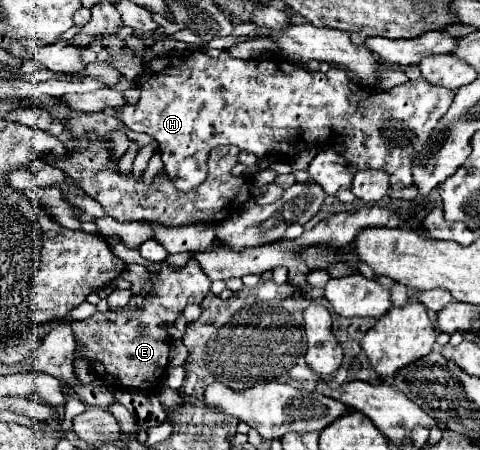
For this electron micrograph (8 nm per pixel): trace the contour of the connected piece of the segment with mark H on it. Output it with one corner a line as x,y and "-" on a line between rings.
204,52
156,58
148,62
136,82
136,88
140,90
140,100
134,106
116,108
116,118
132,132
146,132
160,144
164,170
180,190
192,190
204,182
208,152
216,146
234,144
246,152
254,152
260,158
264,152
286,152
288,148
294,150
294,156
298,156
302,150
328,146
328,142
336,152
348,156
350,168
354,172
380,168
390,174
392,190
408,188
412,186
412,160
416,152
422,150
428,136
432,134
432,128
444,116
454,98
452,90
432,86
422,76
418,80
408,80
406,84
388,92
376,92
364,86
356,86
338,68
330,68
328,74
310,74
302,66
284,58
238,60
228,52
222,52
216,58

